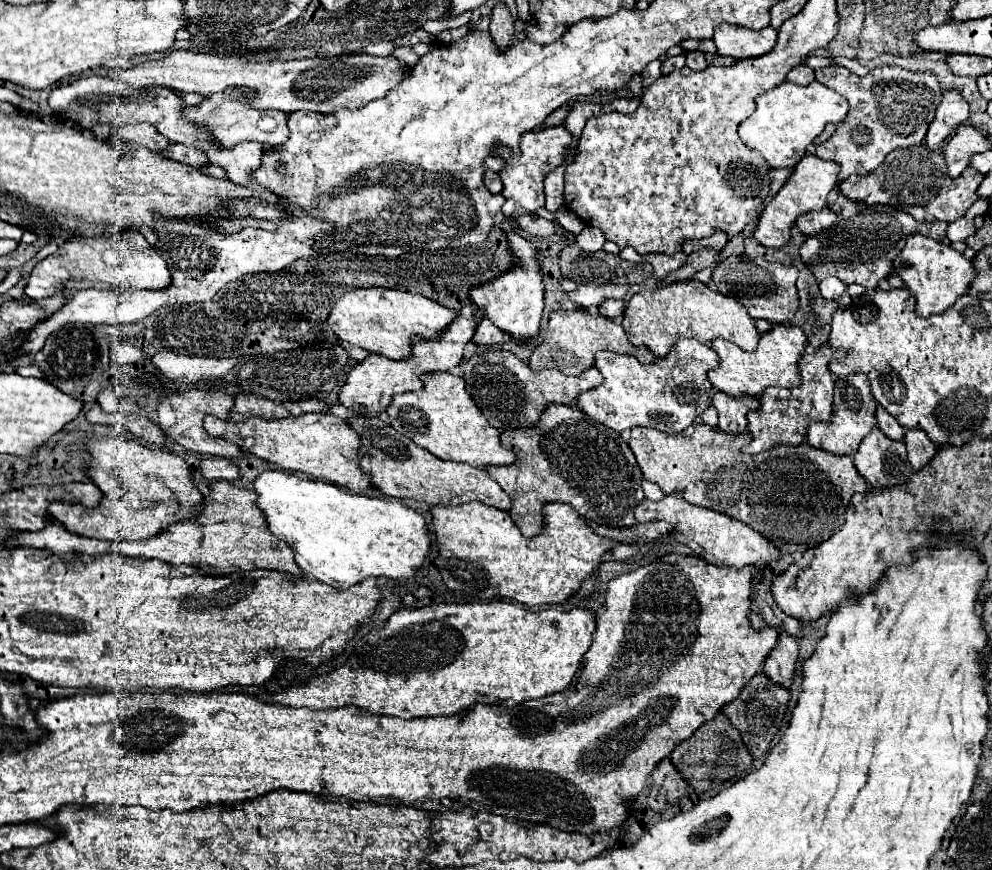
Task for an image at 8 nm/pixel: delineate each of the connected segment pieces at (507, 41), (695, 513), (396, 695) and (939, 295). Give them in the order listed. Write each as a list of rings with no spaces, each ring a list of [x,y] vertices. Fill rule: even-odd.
[[[496,2],[492,16],[490,16],[490,34],[494,38],[494,42],[498,44],[498,48],[506,48],[512,44],[512,36],[514,36],[514,18],[508,10],[508,6],[504,2]]]
[[[682,492],[666,494],[660,502],[642,500],[634,508],[634,516],[638,522],[650,522],[650,520],[668,522],[674,528],[674,530],[670,530],[670,536],[674,540],[688,546],[696,556],[700,556],[706,562],[716,564],[716,566],[734,566],[734,568],[742,568],[748,564],[764,566],[780,556],[780,552],[770,542],[766,542],[766,538],[762,538],[762,534],[758,534],[756,530],[750,530],[750,526],[746,526],[726,514],[718,514],[710,508],[700,508],[700,506],[690,504],[684,500]]]
[[[496,600],[496,602],[482,602],[482,604],[480,602],[476,602],[476,604],[434,604],[434,606],[424,606],[424,608],[402,608],[402,610],[398,610],[390,616],[390,620],[386,622],[386,626],[382,630],[370,632],[362,640],[354,640],[342,652],[344,662],[338,668],[326,672],[324,676],[316,676],[316,678],[308,680],[306,684],[296,684],[288,690],[276,692],[274,702],[284,704],[284,706],[292,706],[292,708],[302,708],[302,706],[306,706],[306,708],[340,708],[340,706],[346,706],[346,704],[354,704],[354,706],[364,708],[372,714],[386,714],[386,716],[398,716],[398,718],[450,716],[450,714],[464,712],[474,704],[498,704],[498,706],[502,704],[506,708],[512,708],[520,702],[538,700],[538,698],[544,698],[548,694],[566,690],[572,684],[576,672],[580,670],[582,656],[588,652],[588,648],[592,644],[594,628],[596,628],[596,614],[586,606],[574,606],[568,612],[560,612],[560,610],[532,612],[524,606],[518,606],[518,604],[512,604],[512,602],[506,602],[506,600]]]
[[[910,234],[906,238],[904,250],[894,258],[894,272],[916,296],[916,314],[922,318],[950,308],[954,300],[958,300],[962,294],[968,294],[968,282],[972,282],[976,276],[972,262],[948,246],[948,242],[936,242],[922,234]]]

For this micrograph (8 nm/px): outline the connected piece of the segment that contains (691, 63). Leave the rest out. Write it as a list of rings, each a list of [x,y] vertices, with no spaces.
[[[698,50],[696,52],[686,52],[686,66],[692,68],[692,70],[696,70],[696,72],[704,70],[708,66],[706,54],[704,52],[698,52]]]

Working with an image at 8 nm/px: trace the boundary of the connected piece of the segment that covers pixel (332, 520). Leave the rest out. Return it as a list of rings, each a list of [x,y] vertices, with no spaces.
[[[264,470],[252,482],[252,490],[256,492],[256,506],[264,514],[270,532],[292,548],[294,560],[304,576],[330,584],[338,590],[346,590],[368,576],[388,576],[394,580],[410,578],[428,556],[430,532],[424,518],[398,500],[350,494],[332,482],[298,478],[284,470]]]

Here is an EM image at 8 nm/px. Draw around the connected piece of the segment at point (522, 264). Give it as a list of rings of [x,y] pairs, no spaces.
[[[510,230],[506,232],[508,238],[508,246],[514,258],[514,266],[508,268],[506,272],[502,272],[500,276],[474,286],[470,290],[470,296],[474,300],[474,304],[486,312],[486,316],[490,316],[490,320],[504,332],[512,334],[514,340],[526,340],[532,336],[538,336],[538,328],[540,328],[540,318],[542,318],[542,310],[544,310],[544,274],[540,268],[540,260],[538,260],[538,248],[522,238],[518,232]]]

